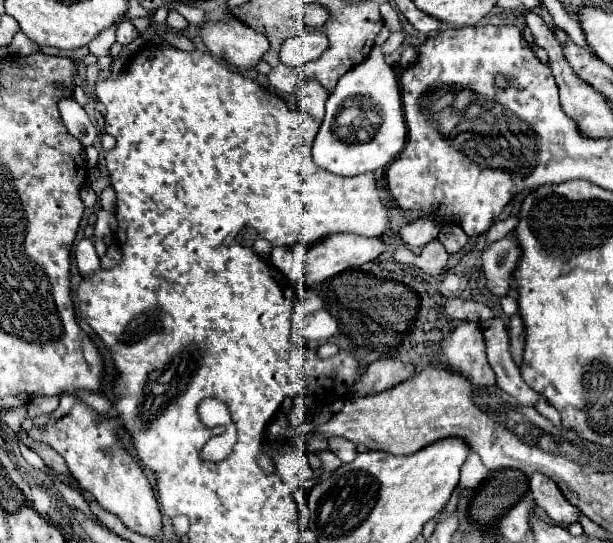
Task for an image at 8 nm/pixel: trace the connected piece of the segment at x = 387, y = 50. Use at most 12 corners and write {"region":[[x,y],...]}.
{"region":[[391,34],[381,52],[387,56],[403,44],[403,34]]}

